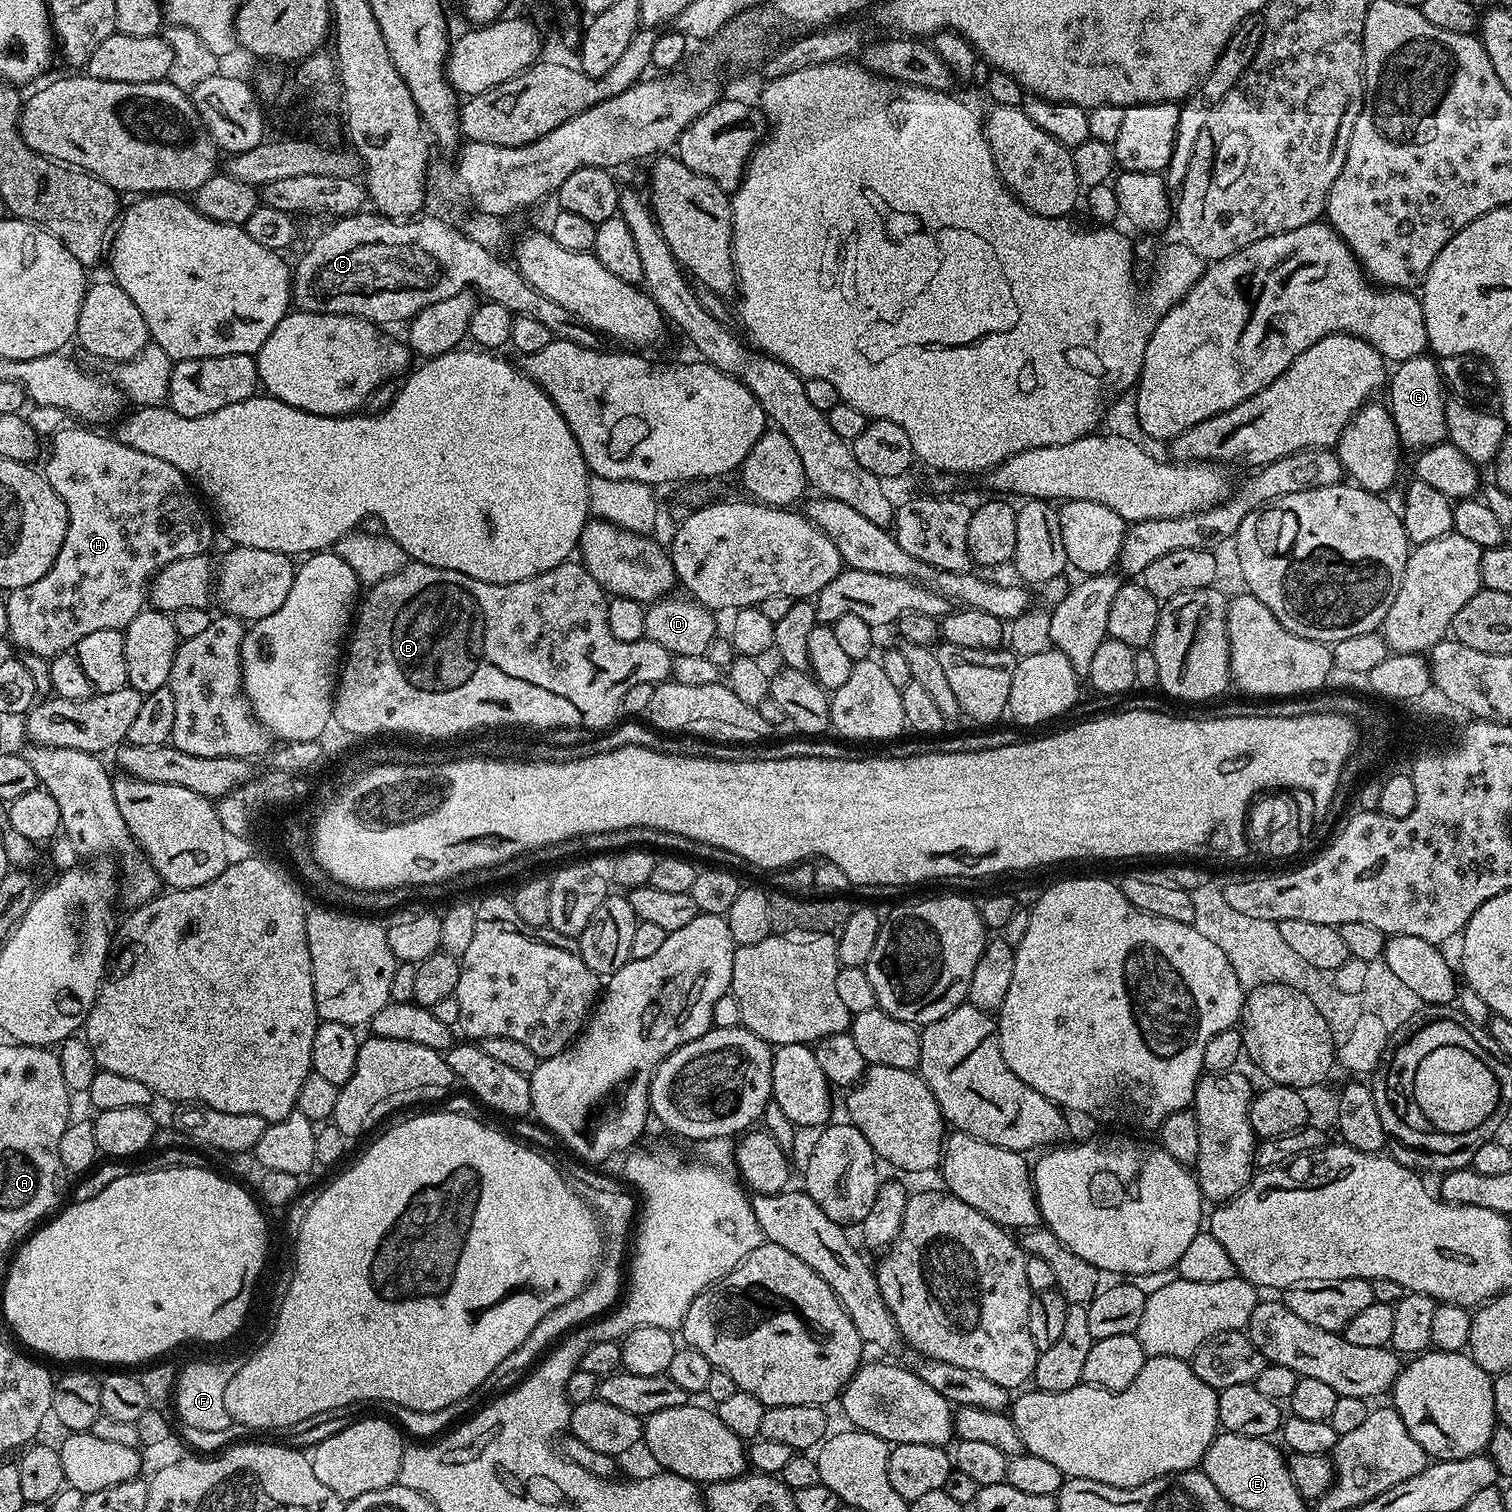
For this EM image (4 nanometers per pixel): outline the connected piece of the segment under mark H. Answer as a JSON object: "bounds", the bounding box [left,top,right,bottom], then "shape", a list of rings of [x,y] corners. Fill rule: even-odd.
{"bounds":[6,426,213,658],"shape":[[[88,426],[80,427],[84,428],[58,429],[52,436],[52,445],[49,448],[47,445],[46,448],[48,461],[42,465],[44,476],[50,482],[50,486],[54,486],[54,494],[58,494],[62,498],[62,502],[66,502],[68,525],[66,526],[66,538],[62,542],[62,550],[58,554],[58,558],[54,558],[54,566],[50,566],[50,570],[46,570],[46,574],[42,574],[42,578],[38,578],[38,582],[30,582],[30,586],[13,588],[8,592],[8,601],[6,602],[7,637],[11,637],[13,642],[21,648],[21,653],[30,656],[51,658],[63,652],[73,651],[76,644],[82,642],[82,638],[86,638],[86,634],[94,634],[94,630],[127,628],[128,623],[139,612],[145,611],[146,601],[150,596],[152,578],[160,569],[183,556],[198,556],[207,553],[209,551],[207,548],[212,544],[213,521],[187,476],[181,474],[174,466],[170,466],[170,462],[162,462],[162,458],[154,458],[154,454],[142,450],[130,450],[130,446],[122,446],[122,442],[118,442],[111,435],[103,436],[100,433],[103,431],[93,430]]]}

